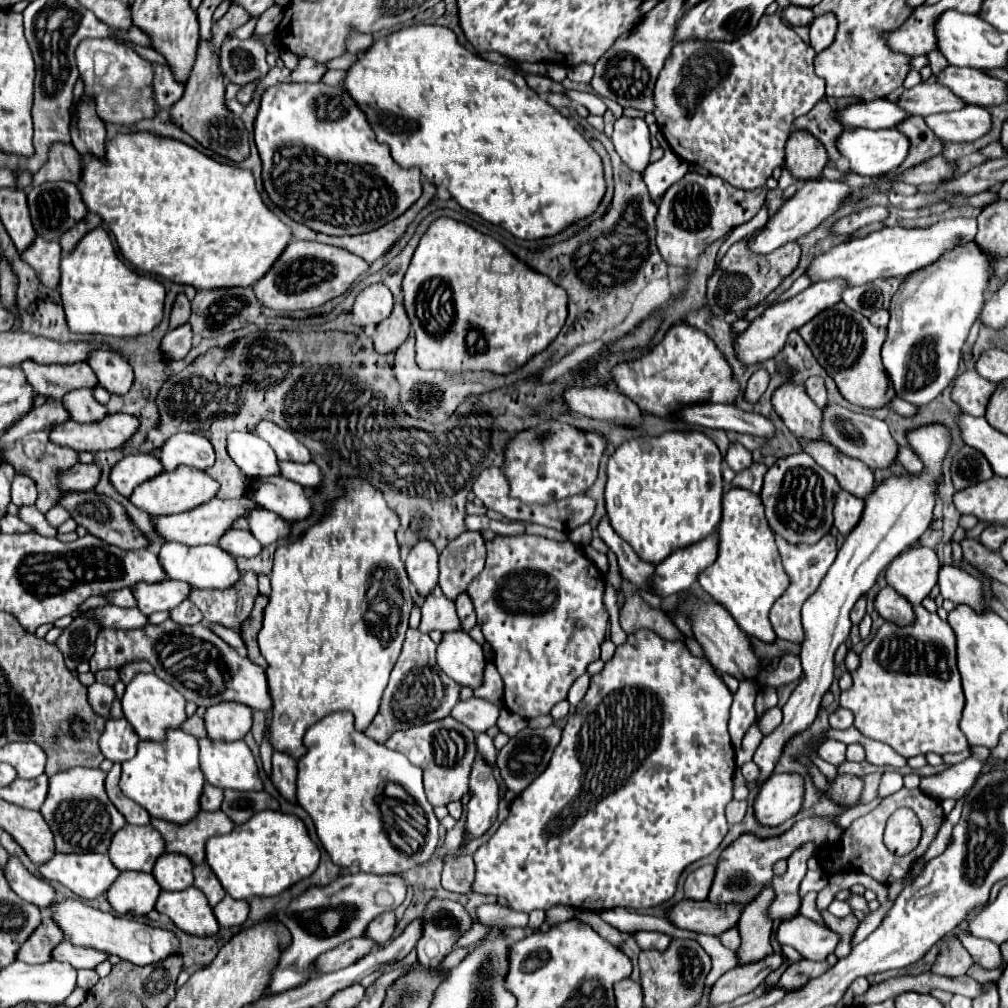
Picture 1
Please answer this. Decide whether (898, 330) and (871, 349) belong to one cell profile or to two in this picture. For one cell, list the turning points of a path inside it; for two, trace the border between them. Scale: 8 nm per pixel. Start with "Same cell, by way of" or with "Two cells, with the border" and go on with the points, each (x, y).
Two cells, with the border (886, 327), (888, 336), (884, 339), (881, 356), (888, 379), (895, 389), (896, 397)

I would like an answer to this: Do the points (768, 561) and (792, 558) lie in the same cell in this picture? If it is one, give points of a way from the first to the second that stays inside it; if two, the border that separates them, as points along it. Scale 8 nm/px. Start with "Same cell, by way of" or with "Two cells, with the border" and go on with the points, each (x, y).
Two cells, with the border (774, 535), (783, 568), (789, 579), (789, 587), (775, 602), (769, 614), (776, 639)

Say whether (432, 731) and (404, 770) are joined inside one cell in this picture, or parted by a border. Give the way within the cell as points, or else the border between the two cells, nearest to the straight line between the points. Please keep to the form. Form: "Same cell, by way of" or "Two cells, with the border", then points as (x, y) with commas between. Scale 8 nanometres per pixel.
Two cells, with the border (384, 744), (387, 748), (407, 756), (415, 766), (422, 770), (424, 791), (429, 804), (434, 807)

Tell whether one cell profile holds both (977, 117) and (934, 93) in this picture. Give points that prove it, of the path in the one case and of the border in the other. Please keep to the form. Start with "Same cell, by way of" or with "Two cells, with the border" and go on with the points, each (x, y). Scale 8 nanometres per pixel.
Two cells, with the border (924, 119), (927, 116), (930, 116), (931, 114), (940, 114), (961, 110), (961, 108), (964, 108), (966, 105)

